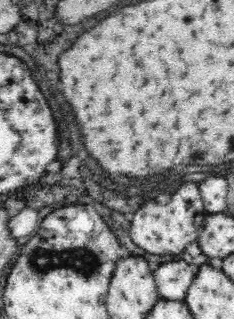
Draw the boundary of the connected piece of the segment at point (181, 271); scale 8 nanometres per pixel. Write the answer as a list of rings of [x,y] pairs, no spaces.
[[[170,260],[160,263],[154,270],[157,292],[160,297],[170,299],[170,301],[180,301],[186,297],[188,287],[194,279],[196,269],[192,269],[185,260]]]

